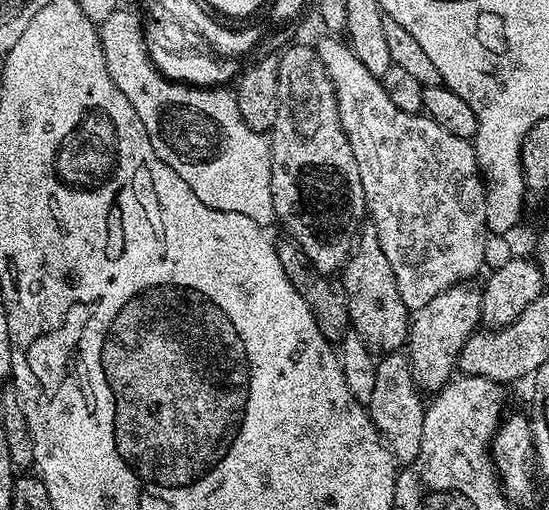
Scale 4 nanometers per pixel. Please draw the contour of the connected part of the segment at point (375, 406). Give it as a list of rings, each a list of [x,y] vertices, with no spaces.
[[[407,353],[385,354],[377,361],[374,393],[366,403],[366,409],[377,432],[388,445],[388,451],[400,464],[412,462],[414,456],[418,456],[418,448],[422,448],[422,420],[426,402],[420,397],[422,391],[412,374],[412,363],[409,362]]]

